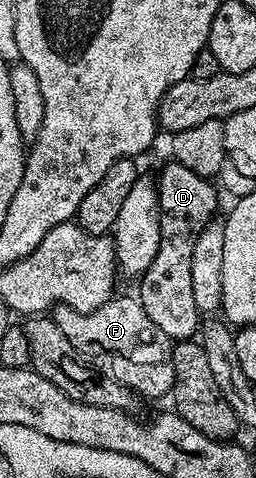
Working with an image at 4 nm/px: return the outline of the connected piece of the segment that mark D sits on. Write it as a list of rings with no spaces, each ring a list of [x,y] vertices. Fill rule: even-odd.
[[[167,162],[167,166],[156,174],[160,248],[156,252],[156,260],[152,260],[152,264],[148,264],[140,276],[136,297],[144,312],[148,312],[148,320],[152,320],[152,324],[156,324],[164,336],[172,340],[190,340],[200,330],[200,315],[192,296],[192,251],[196,248],[198,234],[204,232],[204,228],[217,215],[214,213],[218,210],[219,191],[211,179],[196,176],[196,172],[189,171],[179,162]]]

